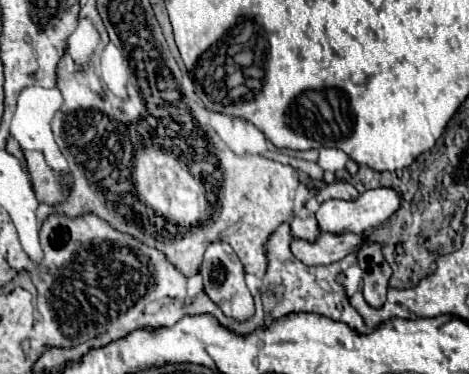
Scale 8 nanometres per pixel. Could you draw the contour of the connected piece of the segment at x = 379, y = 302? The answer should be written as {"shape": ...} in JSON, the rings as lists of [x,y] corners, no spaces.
{"shape":[[[363,291],[363,297],[371,307],[383,307],[387,291]]]}

